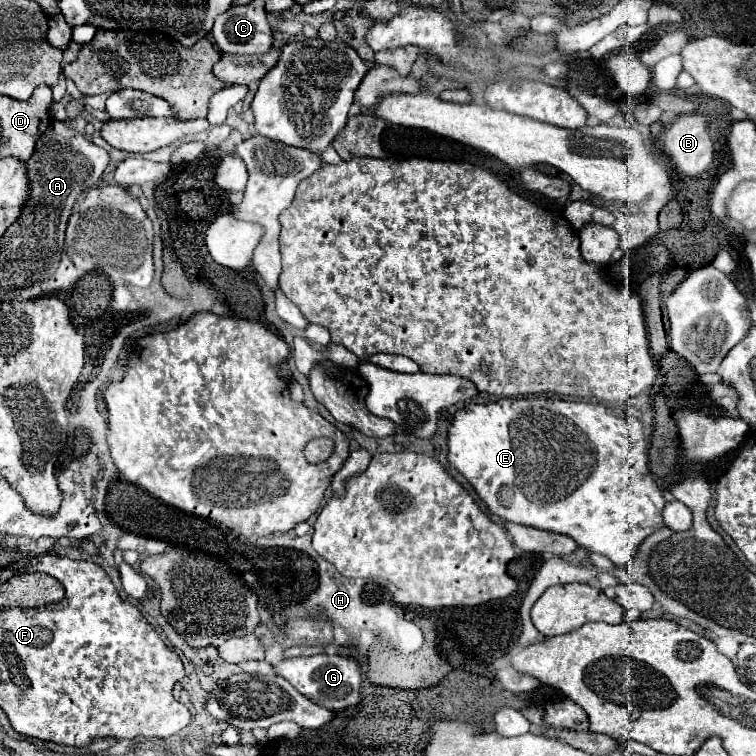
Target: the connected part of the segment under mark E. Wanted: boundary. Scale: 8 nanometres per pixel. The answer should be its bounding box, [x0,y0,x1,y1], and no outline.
[447,397,663,567]

